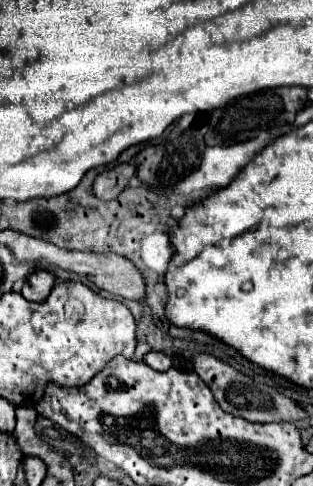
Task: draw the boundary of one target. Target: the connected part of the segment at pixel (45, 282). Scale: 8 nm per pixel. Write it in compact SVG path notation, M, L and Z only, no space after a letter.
M36 271L28 277L28 285L22 289L22 295L24 299L28 301L44 301L48 297L48 293L52 291L54 287L54 275L50 271Z

